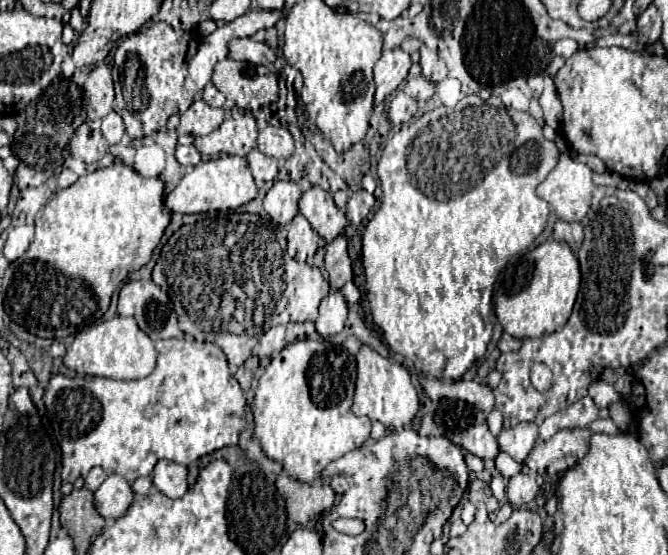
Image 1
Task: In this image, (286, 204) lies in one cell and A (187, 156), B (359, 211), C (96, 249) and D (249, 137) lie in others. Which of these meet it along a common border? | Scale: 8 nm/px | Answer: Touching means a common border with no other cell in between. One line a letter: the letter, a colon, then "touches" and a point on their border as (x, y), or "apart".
A: apart
B: apart
C: apart
D: apart

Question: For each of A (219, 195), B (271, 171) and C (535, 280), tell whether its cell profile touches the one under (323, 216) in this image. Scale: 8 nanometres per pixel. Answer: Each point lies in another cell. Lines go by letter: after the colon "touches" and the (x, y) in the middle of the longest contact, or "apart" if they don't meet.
A: apart
B: apart
C: apart

